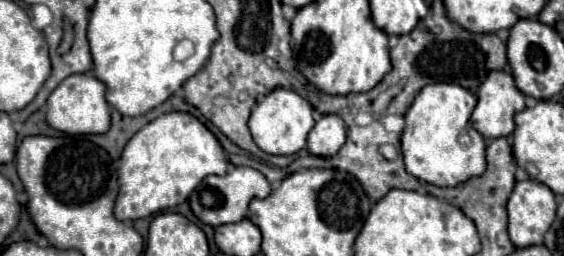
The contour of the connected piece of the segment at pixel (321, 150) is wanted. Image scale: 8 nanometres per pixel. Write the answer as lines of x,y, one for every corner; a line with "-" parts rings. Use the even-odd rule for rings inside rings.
323,115
315,123
313,133
309,133
307,149
309,153
319,157
331,157
341,149
345,139
347,139
347,129
343,119
339,115

